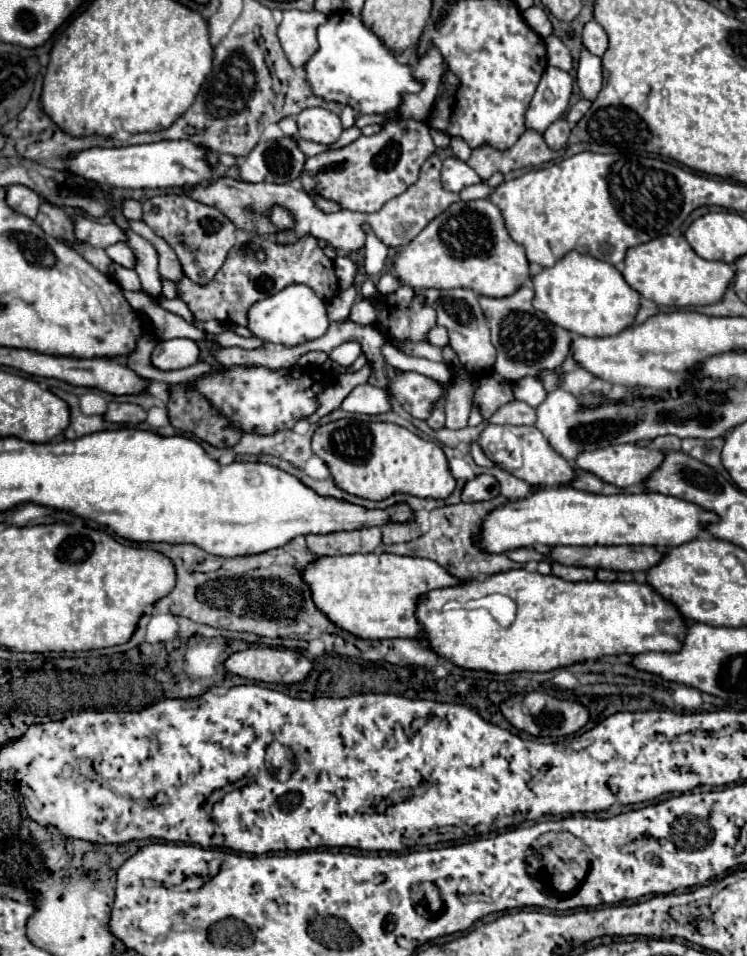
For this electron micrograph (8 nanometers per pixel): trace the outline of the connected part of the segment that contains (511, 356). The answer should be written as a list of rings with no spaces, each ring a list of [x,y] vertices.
[[[530,283],[522,285],[514,295],[492,299],[480,297],[480,307],[484,311],[488,329],[492,333],[492,345],[496,347],[496,363],[494,369],[508,381],[516,383],[522,377],[534,377],[544,369],[558,369],[564,359],[570,355],[572,335],[570,331],[552,323],[542,311],[532,307],[534,289]]]

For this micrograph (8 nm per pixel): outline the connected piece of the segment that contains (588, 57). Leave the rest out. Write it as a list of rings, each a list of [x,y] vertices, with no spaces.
[[[586,47],[580,49],[576,81],[578,81],[582,95],[590,101],[594,101],[598,91],[602,89],[602,61],[600,61],[600,57],[592,55]]]

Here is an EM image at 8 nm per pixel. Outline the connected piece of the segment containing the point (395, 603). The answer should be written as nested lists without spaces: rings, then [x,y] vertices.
[[[390,553],[316,557],[300,571],[300,577],[304,583],[308,583],[314,605],[336,627],[360,639],[420,637],[422,629],[414,617],[418,597],[436,587],[450,587],[460,583],[430,559],[400,557]]]

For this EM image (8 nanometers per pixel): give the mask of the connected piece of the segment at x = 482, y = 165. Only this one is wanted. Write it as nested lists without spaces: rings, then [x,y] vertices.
[[[526,131],[520,135],[516,145],[506,151],[492,149],[490,145],[476,147],[468,159],[468,165],[482,177],[482,181],[488,181],[496,171],[510,173],[522,167],[538,167],[552,157],[560,157],[562,153],[564,151],[550,151],[540,133]]]

